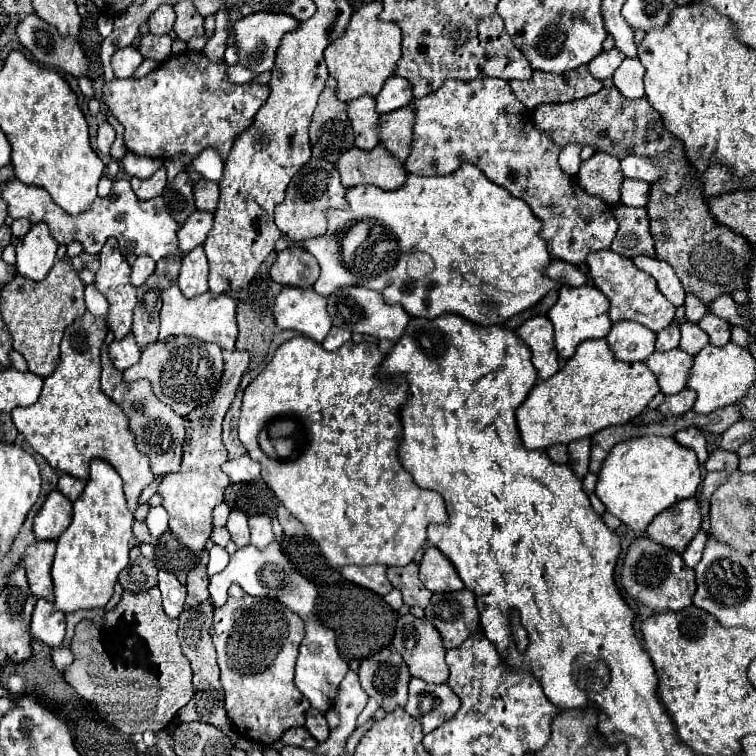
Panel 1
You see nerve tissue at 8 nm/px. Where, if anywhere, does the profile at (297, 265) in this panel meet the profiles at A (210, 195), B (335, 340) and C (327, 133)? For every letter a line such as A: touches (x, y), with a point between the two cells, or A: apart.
A: apart
B: apart
C: apart

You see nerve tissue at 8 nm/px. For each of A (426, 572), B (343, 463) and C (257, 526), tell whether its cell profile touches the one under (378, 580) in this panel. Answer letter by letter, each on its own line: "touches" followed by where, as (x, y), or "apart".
A: apart
B: touches (363, 565)
C: apart

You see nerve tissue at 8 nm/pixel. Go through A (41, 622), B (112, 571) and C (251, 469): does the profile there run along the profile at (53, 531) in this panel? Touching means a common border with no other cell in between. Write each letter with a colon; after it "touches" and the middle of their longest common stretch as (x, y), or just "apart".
A: apart
B: touches (70, 522)
C: apart

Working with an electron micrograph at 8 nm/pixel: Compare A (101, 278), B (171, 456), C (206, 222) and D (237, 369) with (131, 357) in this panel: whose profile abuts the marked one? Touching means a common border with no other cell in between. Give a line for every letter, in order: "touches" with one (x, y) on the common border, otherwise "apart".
A: touches (123, 337)
B: touches (111, 361)
C: apart
D: apart

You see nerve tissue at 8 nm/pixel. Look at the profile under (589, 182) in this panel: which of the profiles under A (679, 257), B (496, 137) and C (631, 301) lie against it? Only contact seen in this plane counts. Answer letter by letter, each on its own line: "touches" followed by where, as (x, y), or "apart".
A: touches (609, 153)
B: touches (592, 195)
C: apart

